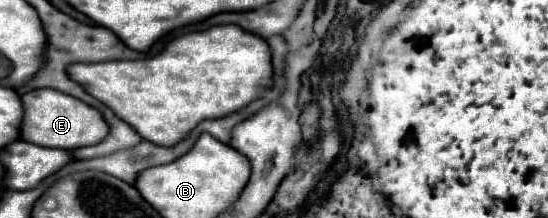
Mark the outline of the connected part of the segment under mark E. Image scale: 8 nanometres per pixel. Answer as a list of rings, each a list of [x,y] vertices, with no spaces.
[[[33,89],[31,93],[25,93],[21,101],[25,107],[23,141],[29,141],[41,147],[79,149],[87,145],[97,145],[109,135],[109,125],[105,123],[103,115],[95,107],[67,93],[59,93],[57,89]]]

